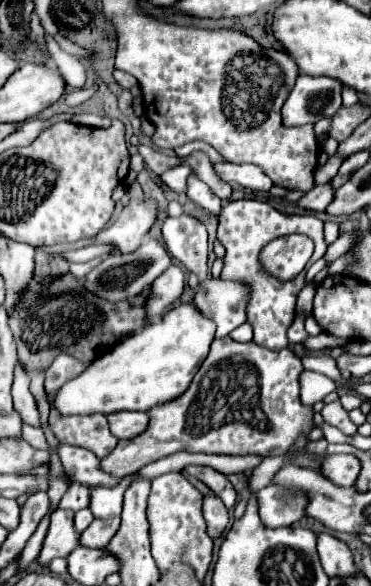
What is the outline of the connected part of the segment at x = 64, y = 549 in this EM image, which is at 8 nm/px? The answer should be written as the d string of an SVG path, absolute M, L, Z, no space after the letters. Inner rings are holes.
M55 510L51 514L51 526L45 536L37 562L47 566L53 558L67 558L77 548L77 532L73 528L73 512Z

